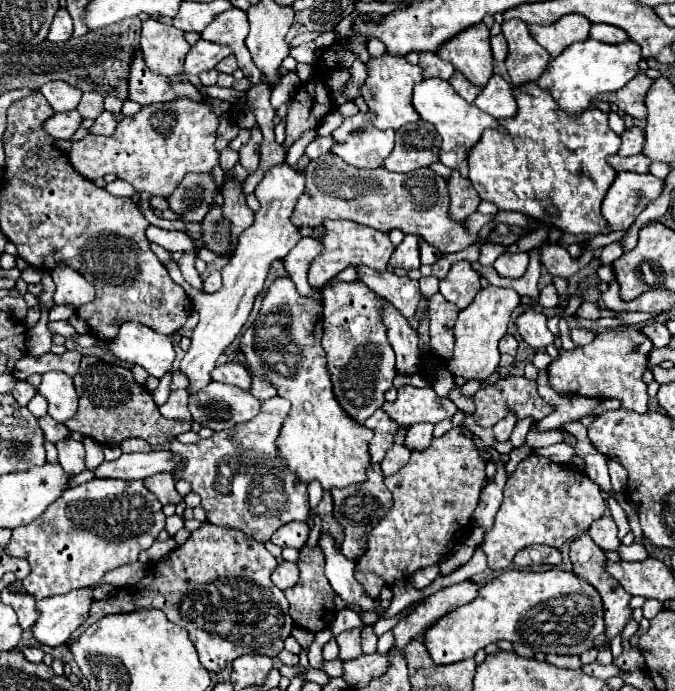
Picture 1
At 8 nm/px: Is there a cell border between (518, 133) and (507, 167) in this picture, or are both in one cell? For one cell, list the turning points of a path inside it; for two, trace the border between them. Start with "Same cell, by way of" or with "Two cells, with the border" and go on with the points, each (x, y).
Same cell, by way of (518, 162)

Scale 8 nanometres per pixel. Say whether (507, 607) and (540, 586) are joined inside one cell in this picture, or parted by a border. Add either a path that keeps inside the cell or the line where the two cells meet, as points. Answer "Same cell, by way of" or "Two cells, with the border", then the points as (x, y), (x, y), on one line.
Same cell, by way of (521, 598)

